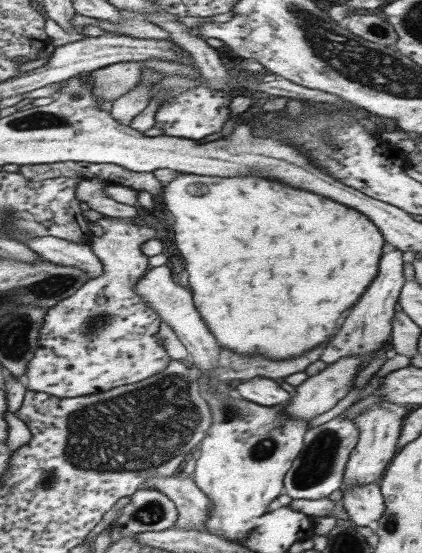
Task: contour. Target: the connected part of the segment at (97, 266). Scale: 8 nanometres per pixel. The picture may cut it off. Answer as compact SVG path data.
M35 236L18 240L33 253L58 266L79 268L88 278L97 278L103 274L102 263L94 256L88 243L76 244L54 236Z

